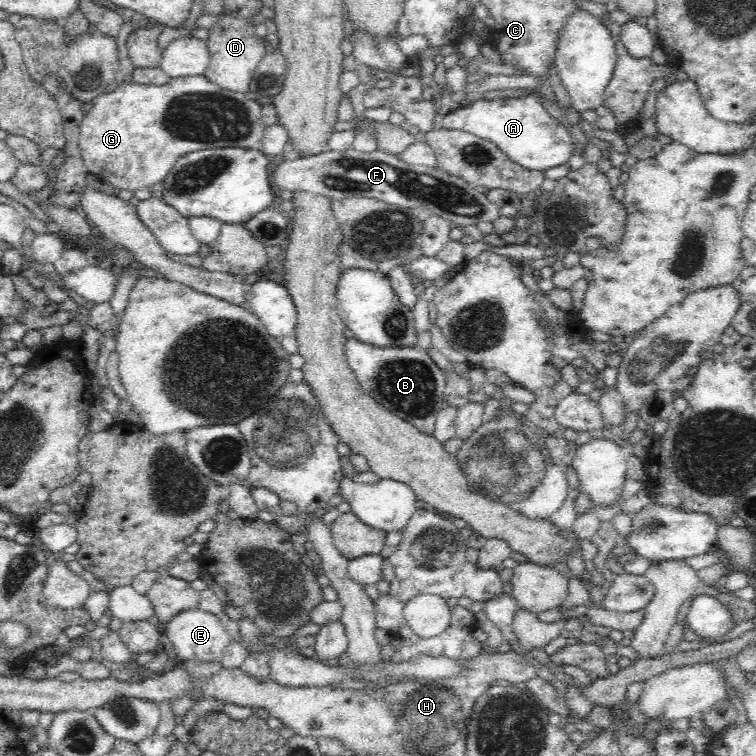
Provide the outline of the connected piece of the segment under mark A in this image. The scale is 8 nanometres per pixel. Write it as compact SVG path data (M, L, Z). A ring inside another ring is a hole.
M536 95L515 98L478 99L470 106L459 106L442 118L444 128L464 130L496 144L510 160L528 170L544 172L573 158L575 143L566 127L554 120Z

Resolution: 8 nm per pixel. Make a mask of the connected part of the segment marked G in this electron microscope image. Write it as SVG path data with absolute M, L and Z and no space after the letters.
M205 75L187 76L184 78L172 78L163 85L147 85L127 81L116 87L113 92L101 94L88 104L89 110L85 112L83 120L79 126L78 145L81 151L81 157L84 161L87 172L102 178L108 184L112 184L118 190L128 190L128 192L136 192L137 190L152 190L154 184L163 184L165 178L170 174L175 162L187 154L198 152L200 150L222 149L230 147L239 147L246 149L259 149L262 142L265 124L261 121L261 104L257 101L248 99L242 93L232 92L218 88L214 83L208 81Z

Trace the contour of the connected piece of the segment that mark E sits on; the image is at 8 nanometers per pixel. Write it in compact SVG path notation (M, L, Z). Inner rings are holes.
M199 606L182 610L180 614L177 614L175 618L163 626L162 632L174 646L173 658L180 659L182 662L186 660L218 661L225 648L233 642L217 616L202 610Z

